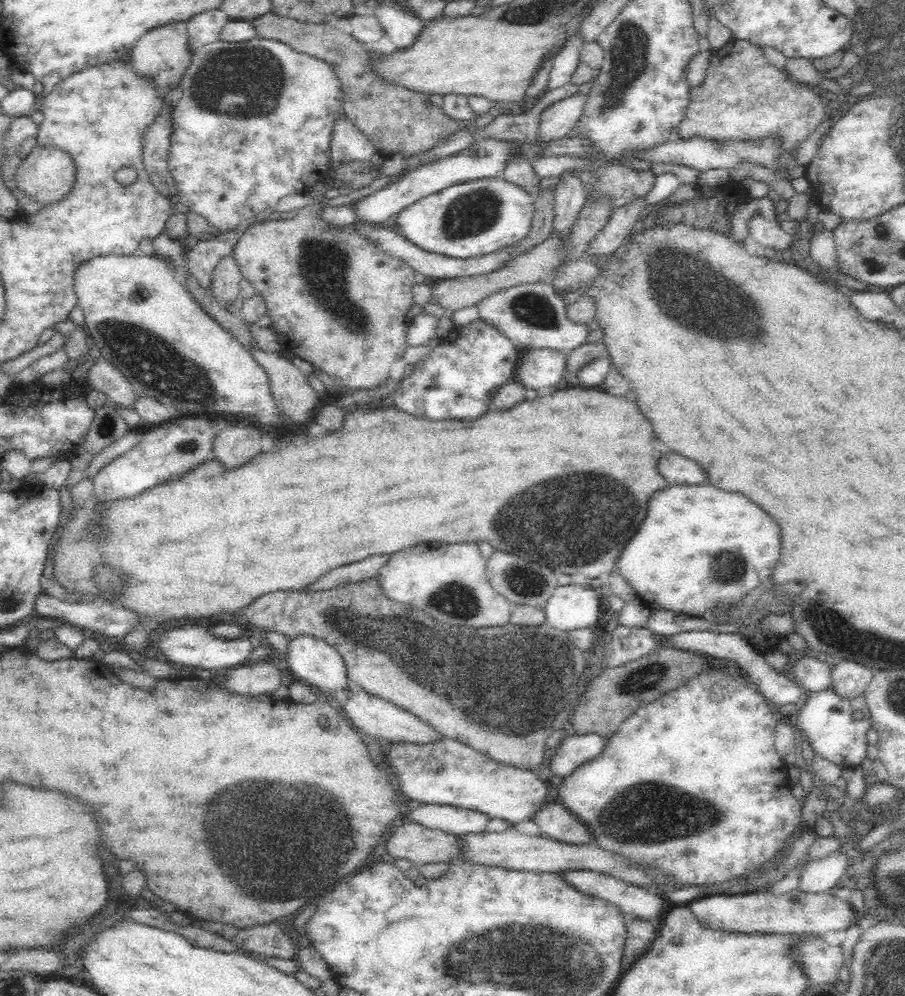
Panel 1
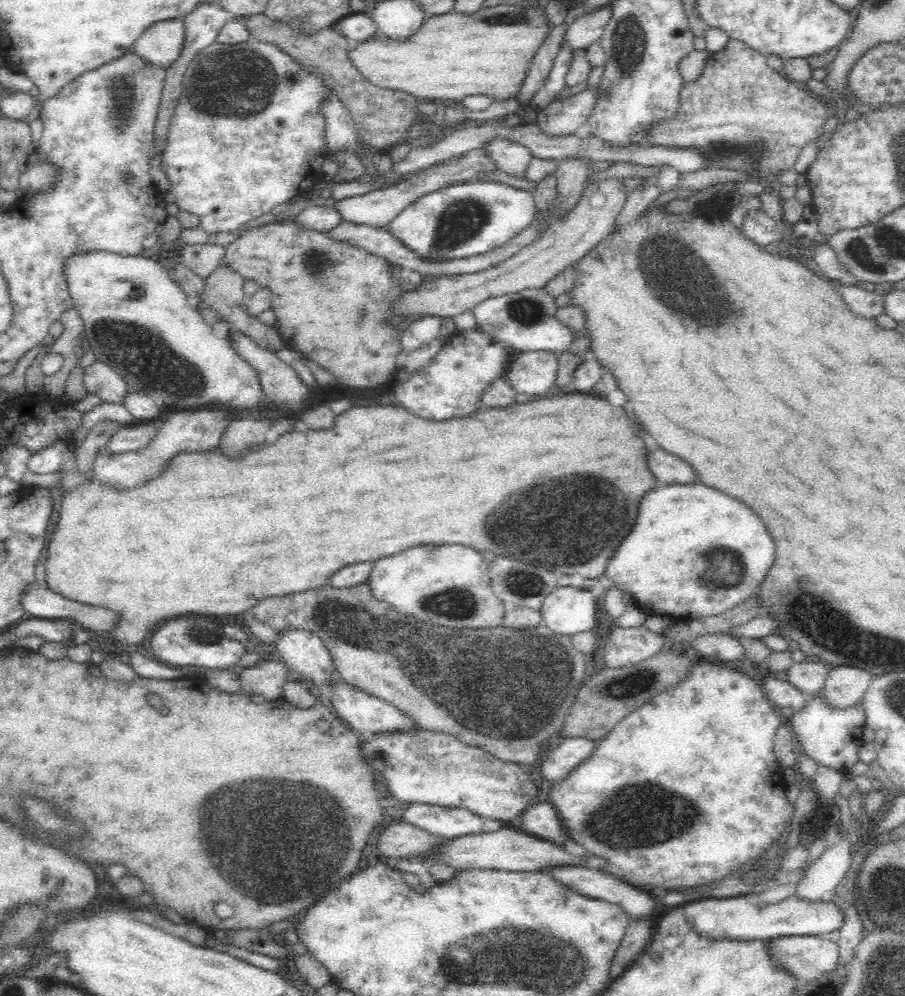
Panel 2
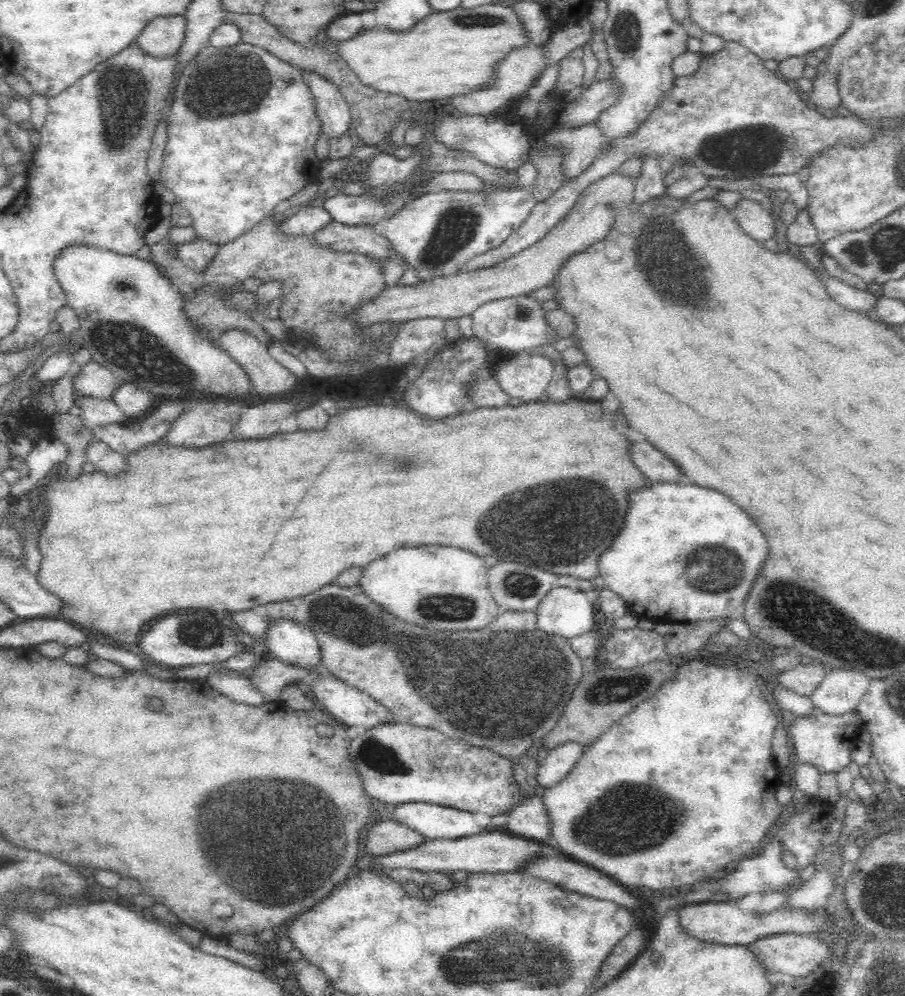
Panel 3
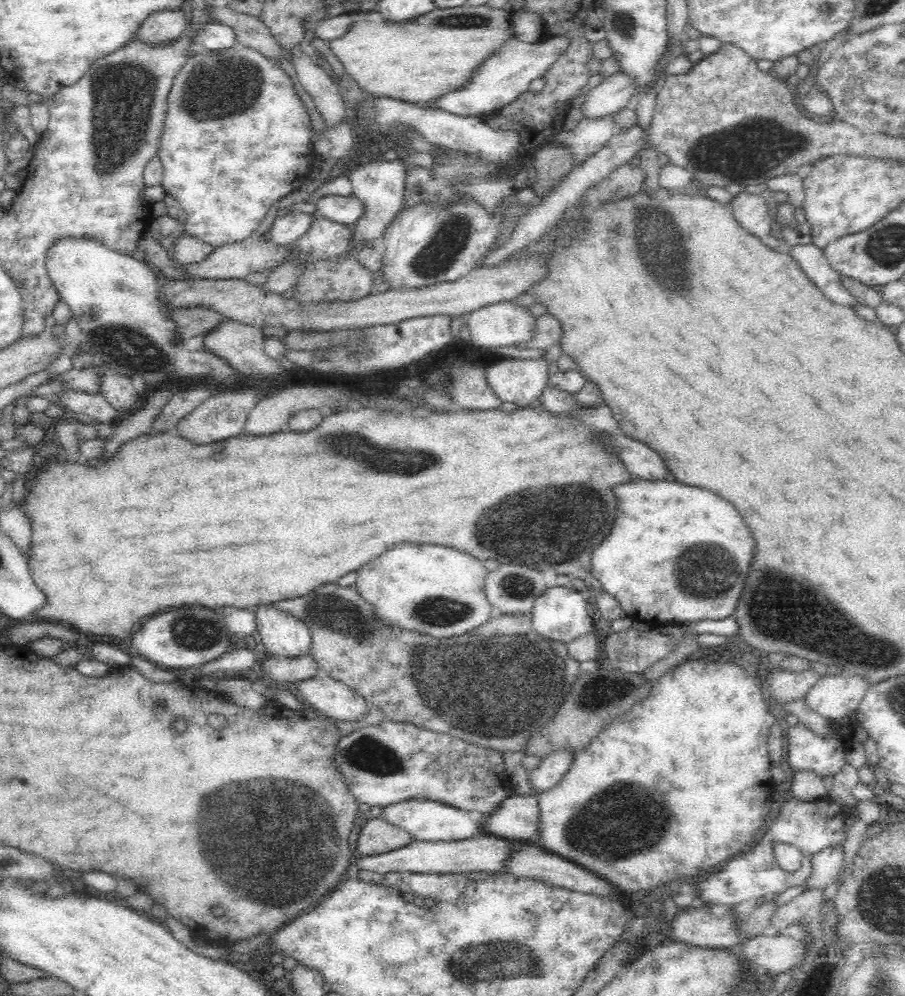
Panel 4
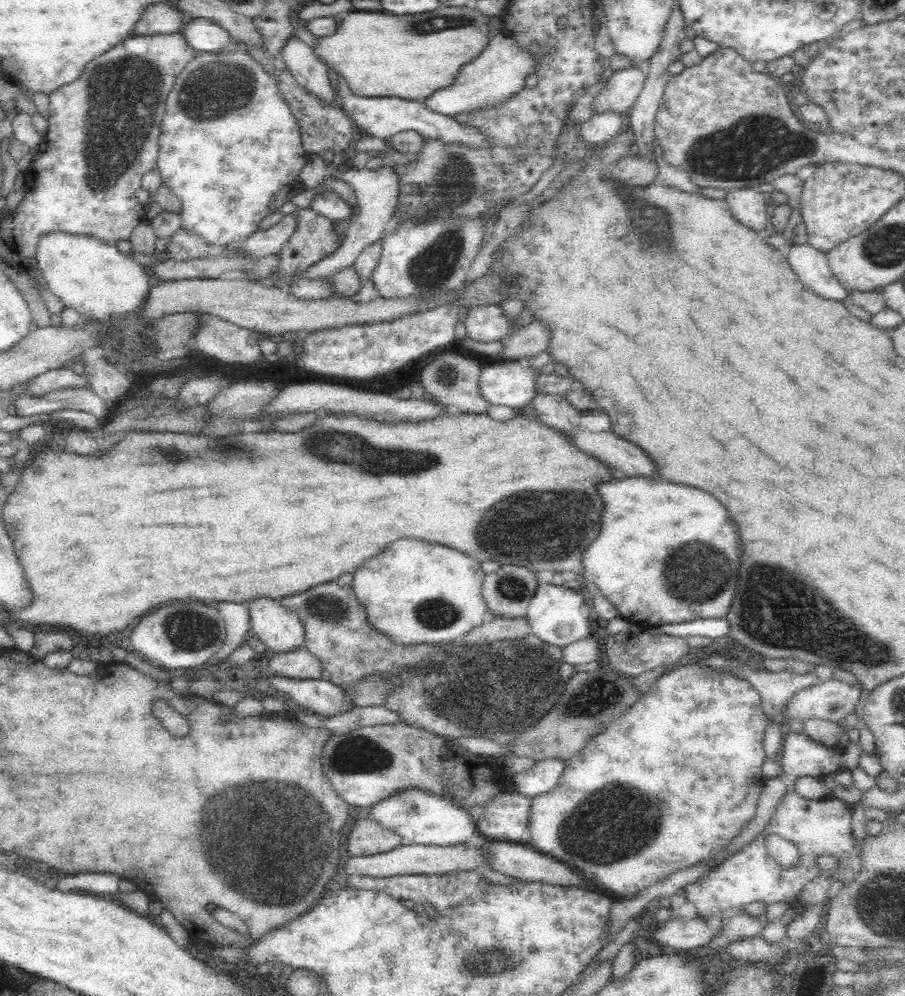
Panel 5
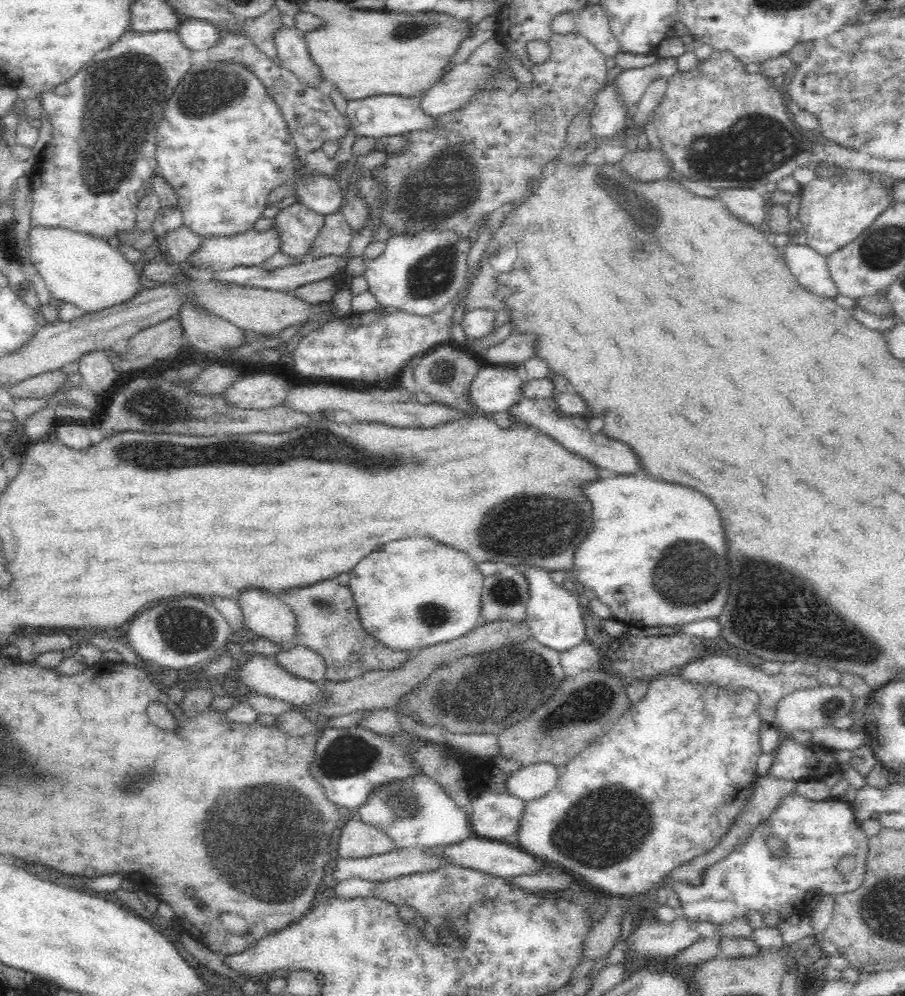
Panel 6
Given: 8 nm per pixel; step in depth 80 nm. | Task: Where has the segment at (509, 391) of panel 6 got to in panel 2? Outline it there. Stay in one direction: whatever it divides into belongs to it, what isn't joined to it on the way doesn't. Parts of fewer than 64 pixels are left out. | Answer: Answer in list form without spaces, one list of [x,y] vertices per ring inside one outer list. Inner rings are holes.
[[[551,351],[517,352],[507,382],[520,393],[539,396],[556,384],[560,357]]]

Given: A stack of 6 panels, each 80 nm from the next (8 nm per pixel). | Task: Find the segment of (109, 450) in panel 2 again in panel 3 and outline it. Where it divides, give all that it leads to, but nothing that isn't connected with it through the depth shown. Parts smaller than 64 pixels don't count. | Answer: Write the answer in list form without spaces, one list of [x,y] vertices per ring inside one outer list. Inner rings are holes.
[[[160,401],[152,414],[146,415],[140,425],[112,423],[93,428],[93,436],[101,438],[112,451],[122,454],[135,453],[141,448],[154,445],[166,434],[170,423],[178,417],[189,404]]]

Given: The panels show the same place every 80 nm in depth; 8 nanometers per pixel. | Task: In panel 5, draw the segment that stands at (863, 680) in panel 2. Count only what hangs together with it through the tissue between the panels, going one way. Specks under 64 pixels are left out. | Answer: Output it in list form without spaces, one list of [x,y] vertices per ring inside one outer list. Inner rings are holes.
[[[834,677],[828,678],[798,693],[783,713],[787,720],[791,717],[800,719],[815,716],[838,724],[845,716],[854,713],[864,689],[865,686],[858,681],[848,684]]]

